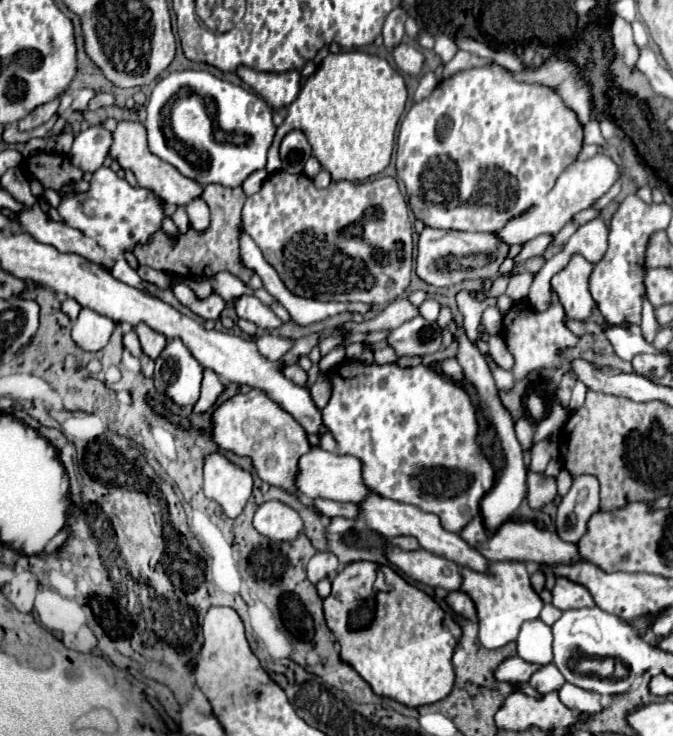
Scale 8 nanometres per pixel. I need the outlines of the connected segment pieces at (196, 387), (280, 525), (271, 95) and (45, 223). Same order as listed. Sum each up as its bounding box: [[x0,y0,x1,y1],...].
[[156,339,202,407],[254,501,302,541],[236,67,300,109],[20,205,114,271]]

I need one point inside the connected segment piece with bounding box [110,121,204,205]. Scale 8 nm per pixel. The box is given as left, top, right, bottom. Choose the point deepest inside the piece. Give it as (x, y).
(129, 148)

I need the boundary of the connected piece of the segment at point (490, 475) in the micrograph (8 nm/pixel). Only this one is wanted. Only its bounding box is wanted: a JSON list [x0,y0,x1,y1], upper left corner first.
[322,359,496,531]

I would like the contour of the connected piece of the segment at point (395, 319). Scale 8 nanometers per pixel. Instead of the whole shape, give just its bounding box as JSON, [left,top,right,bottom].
[344,297,418,333]

